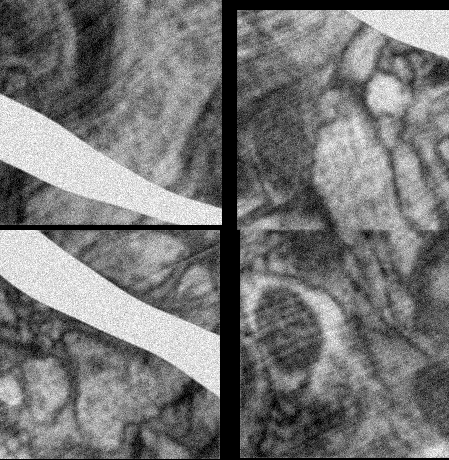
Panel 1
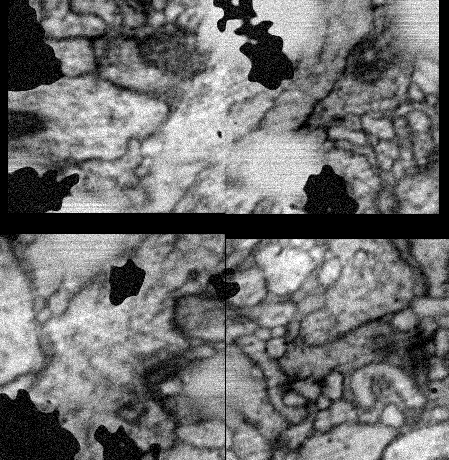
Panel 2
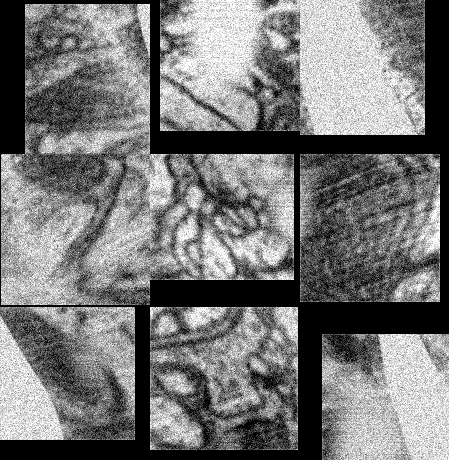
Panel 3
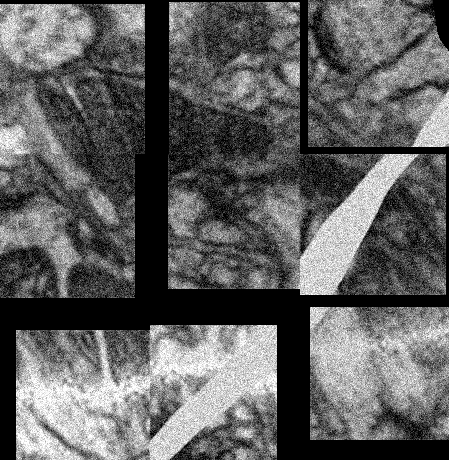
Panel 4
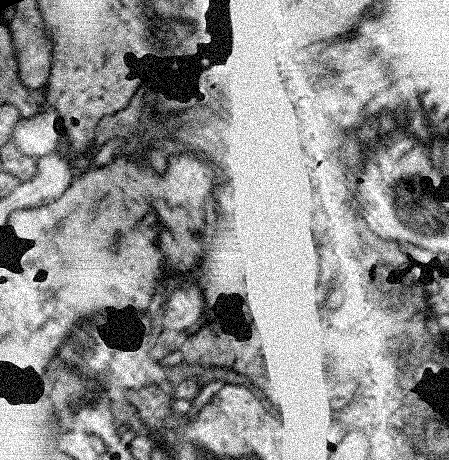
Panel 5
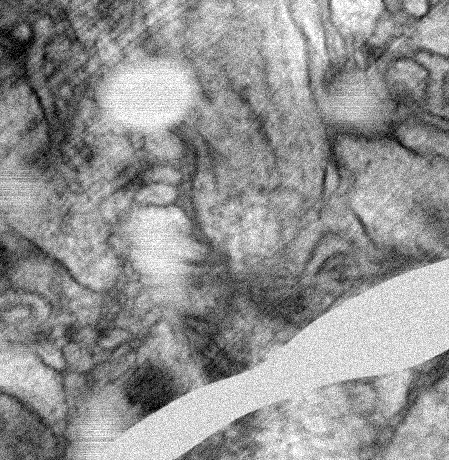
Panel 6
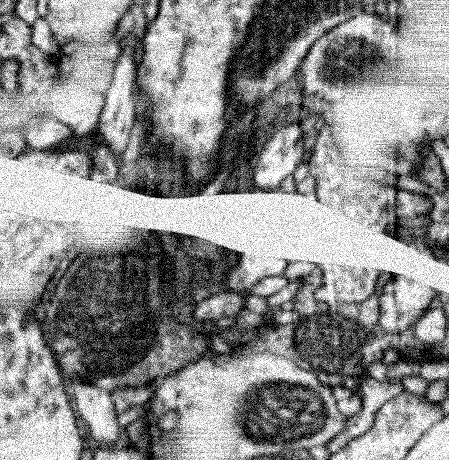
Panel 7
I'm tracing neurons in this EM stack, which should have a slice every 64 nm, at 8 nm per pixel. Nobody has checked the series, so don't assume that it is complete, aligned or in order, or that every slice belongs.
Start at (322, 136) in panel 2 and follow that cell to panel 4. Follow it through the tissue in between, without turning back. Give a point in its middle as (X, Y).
(216, 231)

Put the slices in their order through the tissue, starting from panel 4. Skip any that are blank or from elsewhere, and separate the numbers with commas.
4, 3, 7, 1, 5, 6, 2

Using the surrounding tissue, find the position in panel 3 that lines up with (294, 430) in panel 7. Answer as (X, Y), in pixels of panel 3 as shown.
(283, 68)

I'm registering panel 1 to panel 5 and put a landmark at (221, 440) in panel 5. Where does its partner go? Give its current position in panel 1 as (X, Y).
(150, 240)

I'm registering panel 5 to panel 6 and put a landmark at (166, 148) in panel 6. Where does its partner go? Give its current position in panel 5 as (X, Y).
(182, 309)

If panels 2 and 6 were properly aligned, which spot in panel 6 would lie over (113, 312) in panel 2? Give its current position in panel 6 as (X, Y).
(269, 327)

